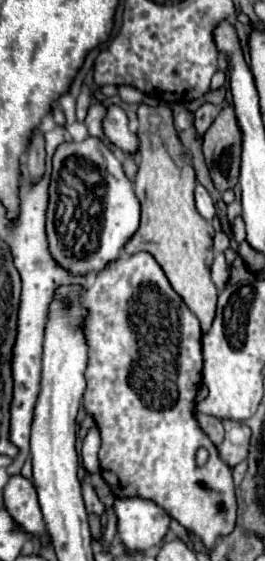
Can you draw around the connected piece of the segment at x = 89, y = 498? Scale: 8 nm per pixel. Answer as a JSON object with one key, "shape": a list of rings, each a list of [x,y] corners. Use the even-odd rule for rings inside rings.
{"shape":[[[82,481],[82,497],[84,497],[84,505],[88,513],[96,513],[96,515],[104,513],[104,505],[100,503],[94,487],[88,481]]]}

